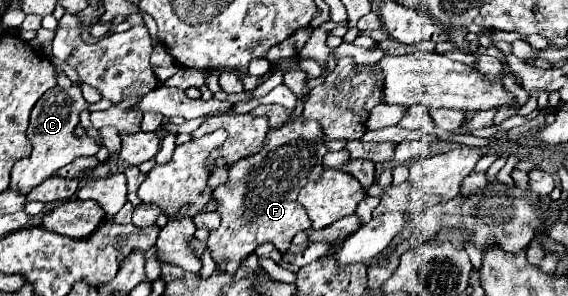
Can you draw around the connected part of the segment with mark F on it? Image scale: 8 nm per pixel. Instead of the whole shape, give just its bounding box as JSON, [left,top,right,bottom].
[209,119,329,273]

